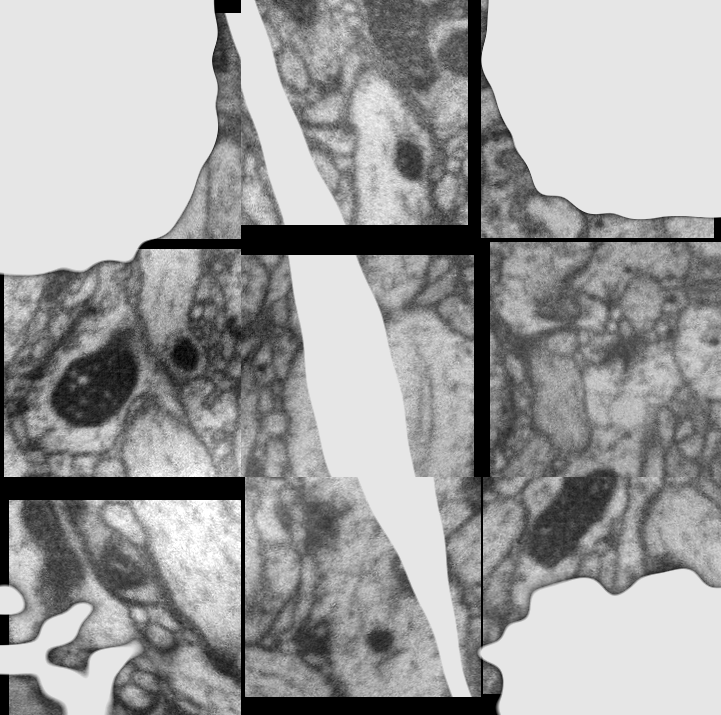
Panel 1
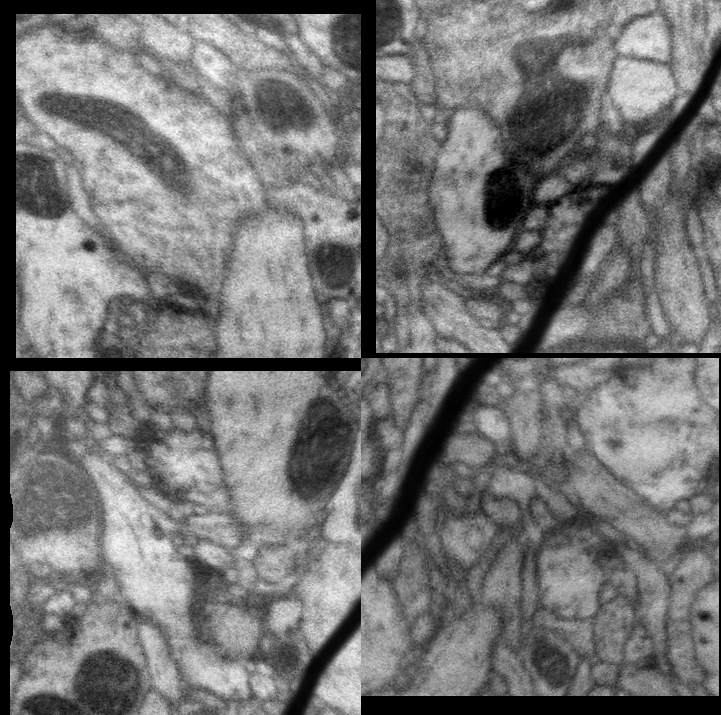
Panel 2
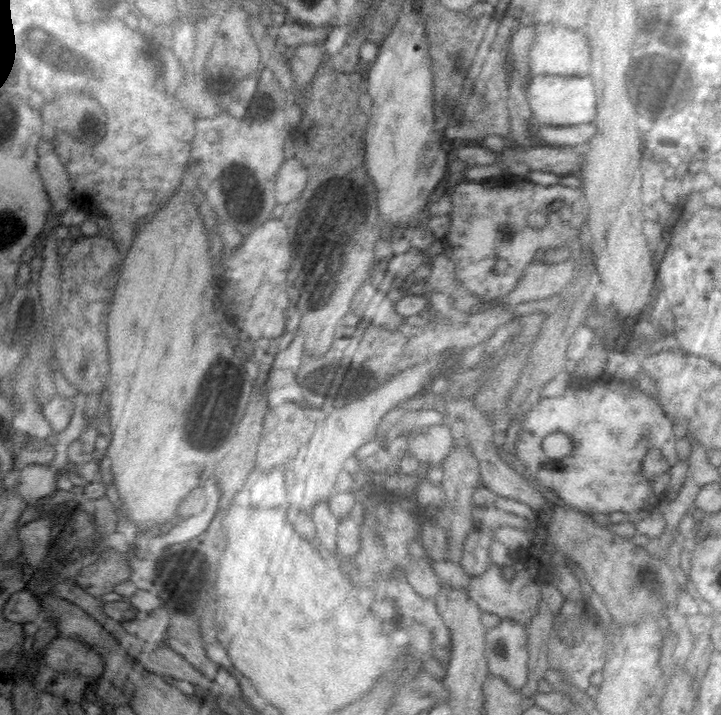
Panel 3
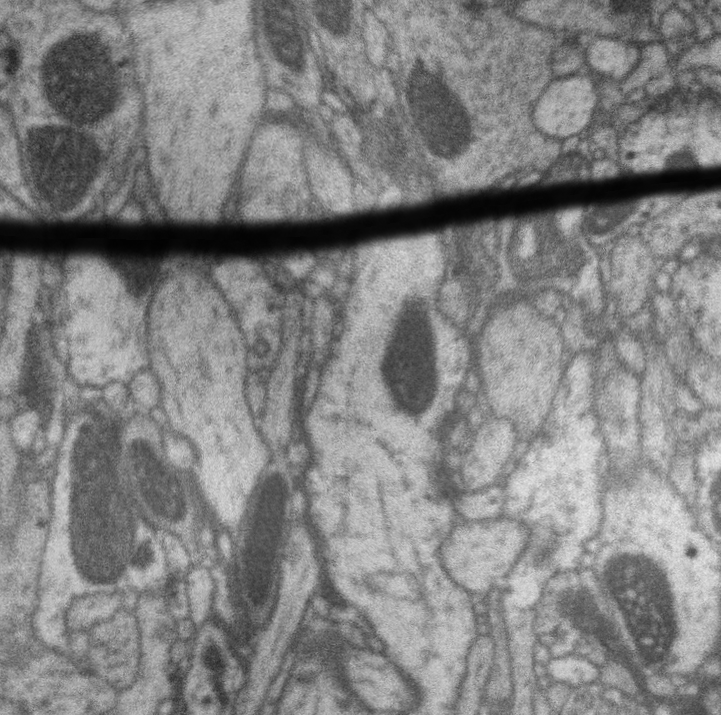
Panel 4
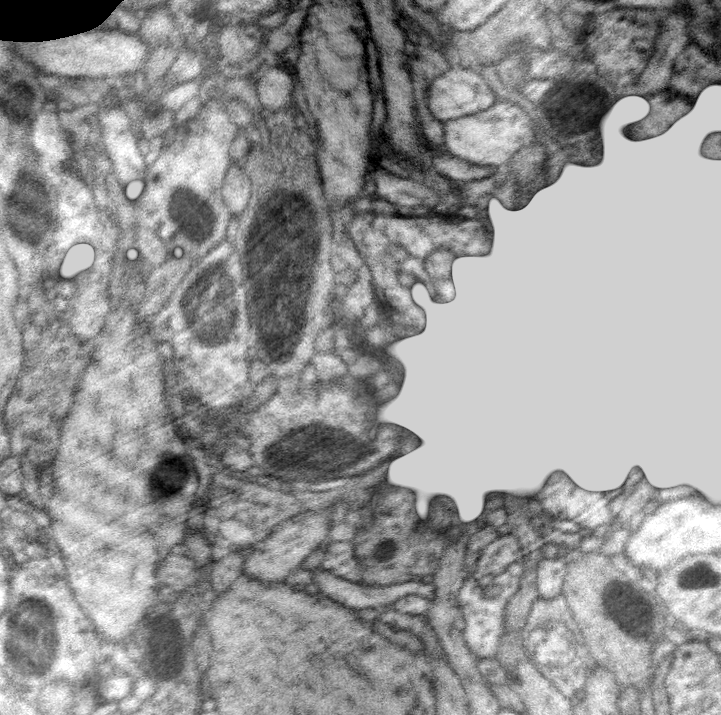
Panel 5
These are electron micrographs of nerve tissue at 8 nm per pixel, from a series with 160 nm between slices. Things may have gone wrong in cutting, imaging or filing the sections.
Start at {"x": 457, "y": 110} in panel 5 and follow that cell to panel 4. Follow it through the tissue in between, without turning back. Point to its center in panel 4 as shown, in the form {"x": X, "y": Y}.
{"x": 614, "y": 58}

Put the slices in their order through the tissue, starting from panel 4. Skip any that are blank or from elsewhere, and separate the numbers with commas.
4, 1, 2, 3, 5

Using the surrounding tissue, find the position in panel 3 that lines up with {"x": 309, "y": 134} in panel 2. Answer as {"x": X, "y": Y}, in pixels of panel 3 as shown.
{"x": 251, "y": 76}

